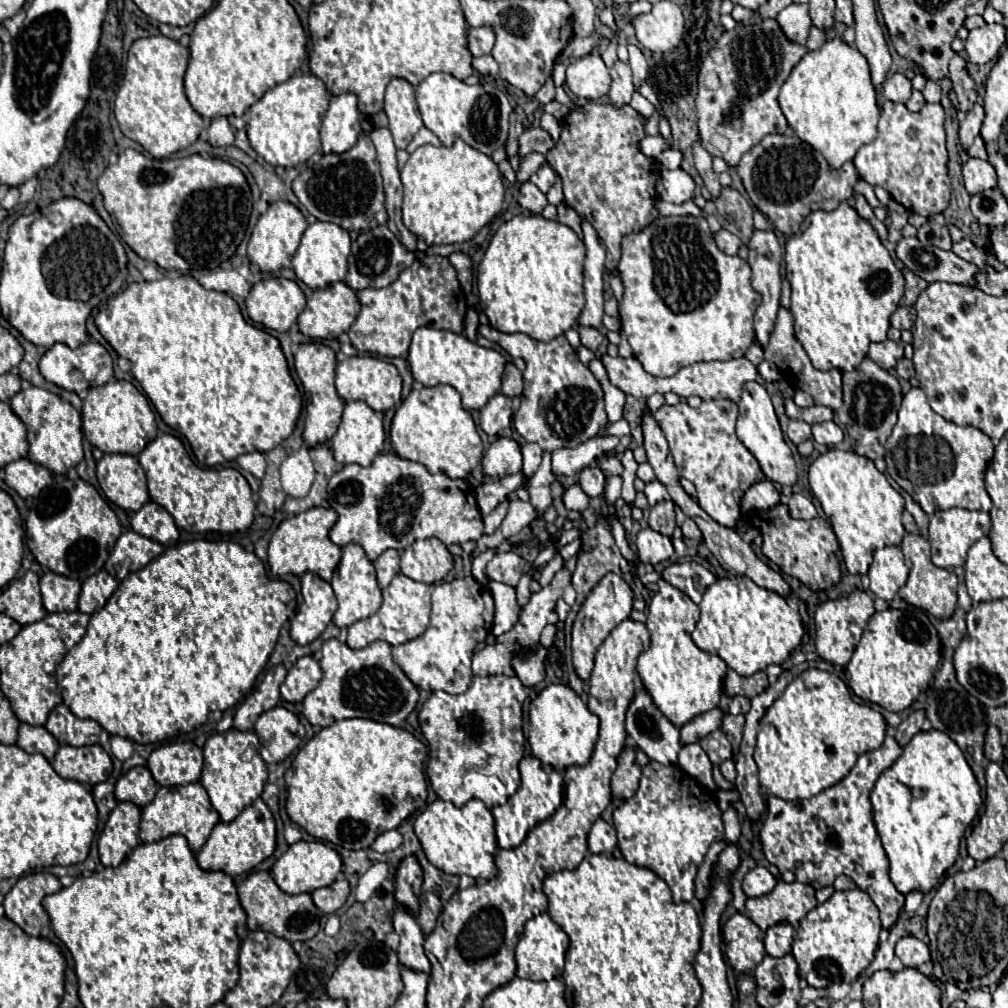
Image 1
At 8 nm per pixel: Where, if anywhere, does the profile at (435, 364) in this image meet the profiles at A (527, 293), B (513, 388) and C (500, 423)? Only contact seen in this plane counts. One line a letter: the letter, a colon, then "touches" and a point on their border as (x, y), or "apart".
A: apart
B: touches (501, 377)
C: touches (488, 401)

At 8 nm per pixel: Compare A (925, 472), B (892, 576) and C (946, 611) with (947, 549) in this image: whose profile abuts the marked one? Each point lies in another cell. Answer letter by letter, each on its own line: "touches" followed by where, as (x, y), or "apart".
A: touches (961, 507)
B: apart
C: touches (932, 560)

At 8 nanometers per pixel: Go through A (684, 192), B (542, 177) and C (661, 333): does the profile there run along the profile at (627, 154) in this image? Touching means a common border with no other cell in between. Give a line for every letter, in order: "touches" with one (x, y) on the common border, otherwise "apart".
A: touches (655, 185)
B: touches (553, 169)
C: touches (626, 236)

